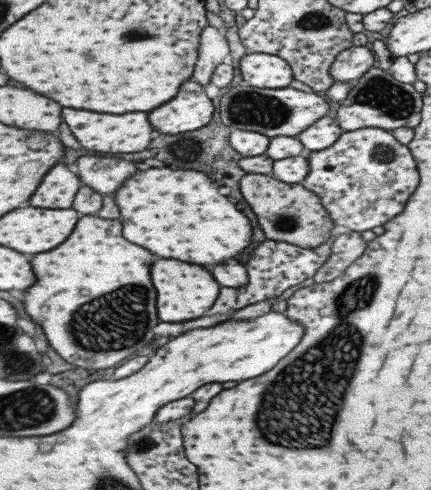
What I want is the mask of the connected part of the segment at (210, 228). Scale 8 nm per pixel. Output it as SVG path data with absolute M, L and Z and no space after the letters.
M150 168L142 174L138 174L138 178L128 178L126 180L126 186L122 186L120 190L115 194L116 204L120 208L120 216L126 222L122 222L122 234L128 242L136 244L138 246L146 246L148 250L154 250L154 254L162 256L162 258L176 258L176 260L184 260L184 262L190 262L190 264L200 264L200 266L208 266L208 264L226 264L230 258L236 258L240 256L248 246L252 246L252 240L254 240L254 226L250 222L250 218L236 206L232 204L224 194L220 194L218 190L218 184L210 180L210 176L206 176L204 172L198 172L198 170L172 170L172 168Z

